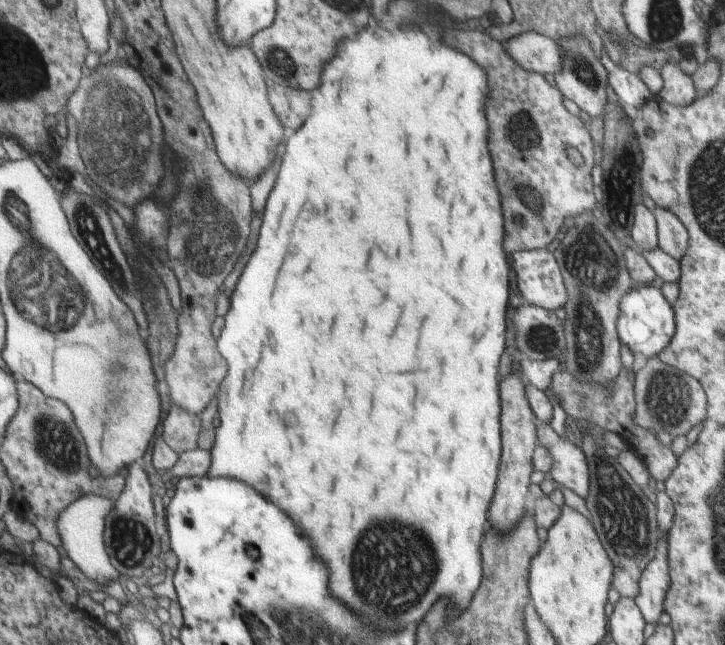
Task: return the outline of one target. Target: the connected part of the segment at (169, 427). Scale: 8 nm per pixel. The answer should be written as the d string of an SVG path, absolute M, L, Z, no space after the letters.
M173 405L161 428L165 444L181 457L195 448L199 434L199 417Z

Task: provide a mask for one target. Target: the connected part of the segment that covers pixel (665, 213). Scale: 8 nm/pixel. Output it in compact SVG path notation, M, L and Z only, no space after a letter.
M655 205L652 213L656 221L657 246L673 260L679 261L687 252L688 231L684 223L669 210Z

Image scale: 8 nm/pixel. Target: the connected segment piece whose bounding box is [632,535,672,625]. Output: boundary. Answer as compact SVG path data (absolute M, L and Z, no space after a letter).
M659 535L655 556L646 564L638 580L638 595L632 600L647 624L656 624L663 612L663 599L671 572L666 555L666 538Z

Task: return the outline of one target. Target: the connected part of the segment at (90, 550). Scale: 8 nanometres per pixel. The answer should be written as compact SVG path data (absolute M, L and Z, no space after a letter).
M85 496L77 500L73 506L69 506L67 512L58 518L58 528L64 540L64 548L69 558L77 564L77 567L87 578L97 583L109 584L111 580L119 578L118 572L113 568L113 563L107 551L104 539L106 531L106 518L113 510L114 500L101 498L101 496Z

